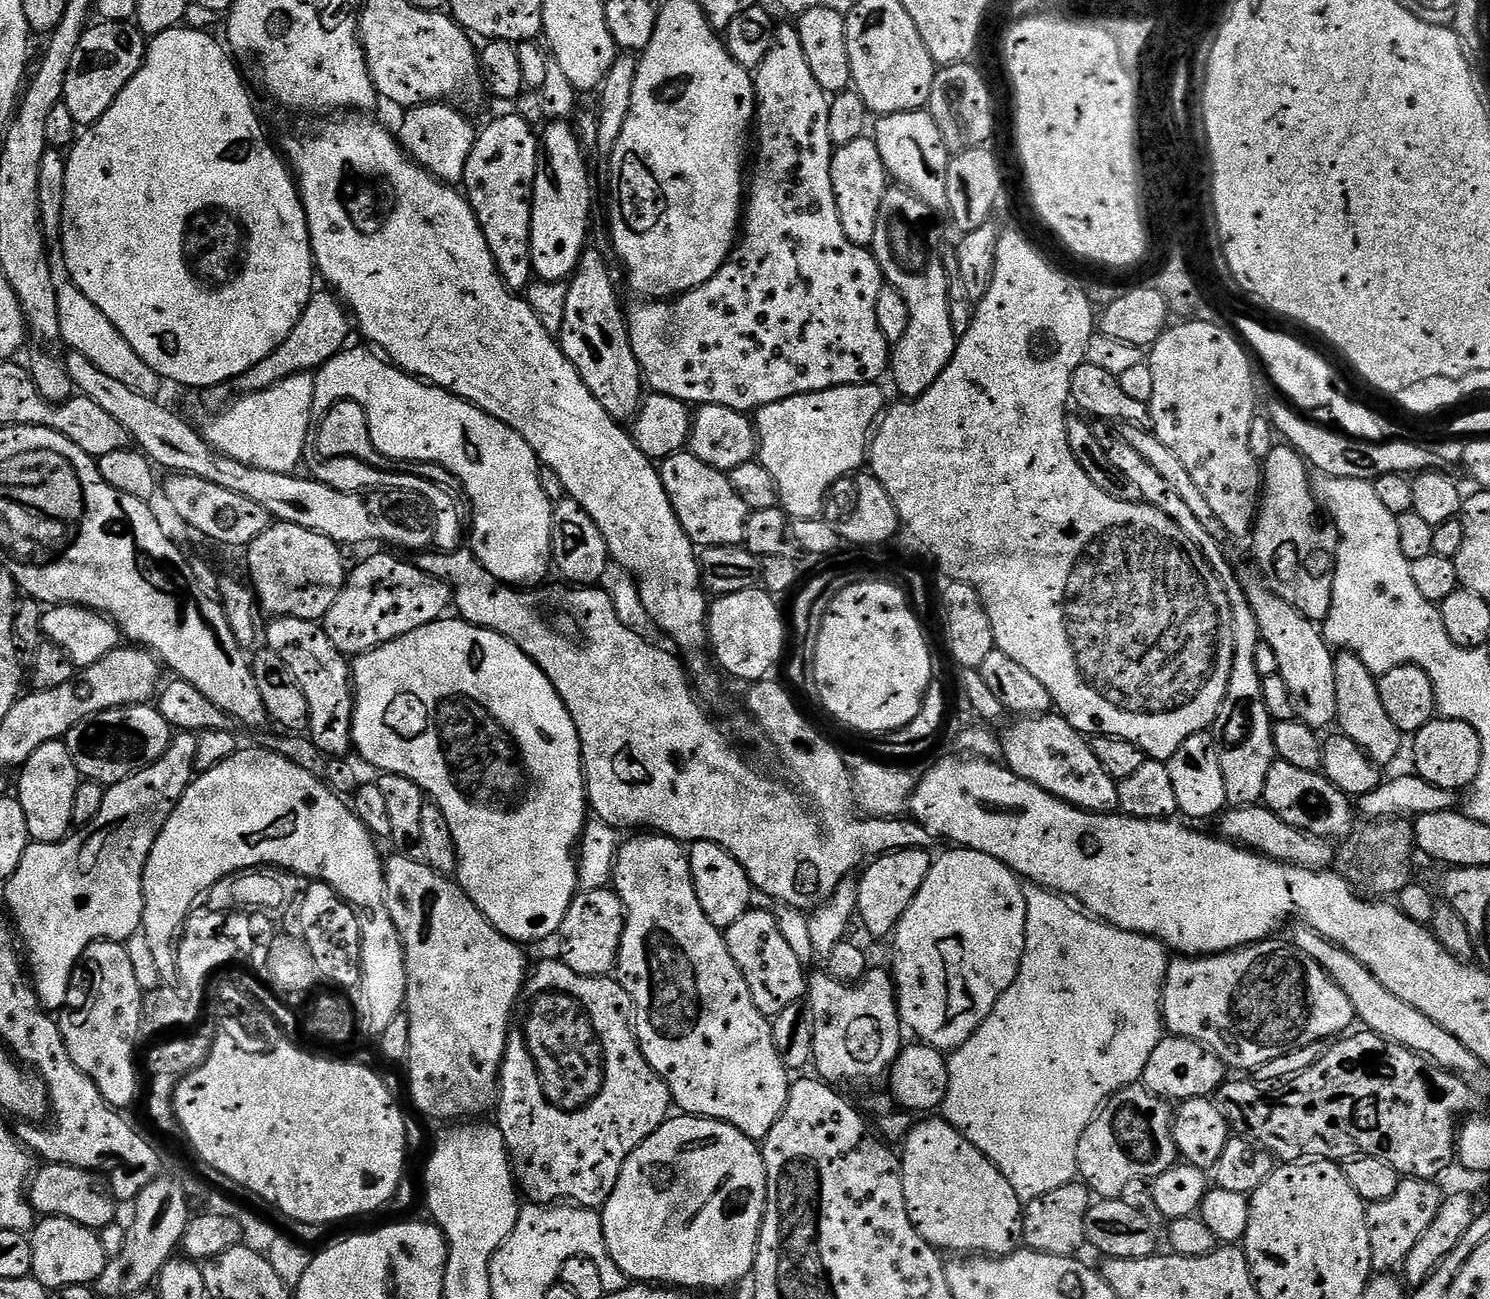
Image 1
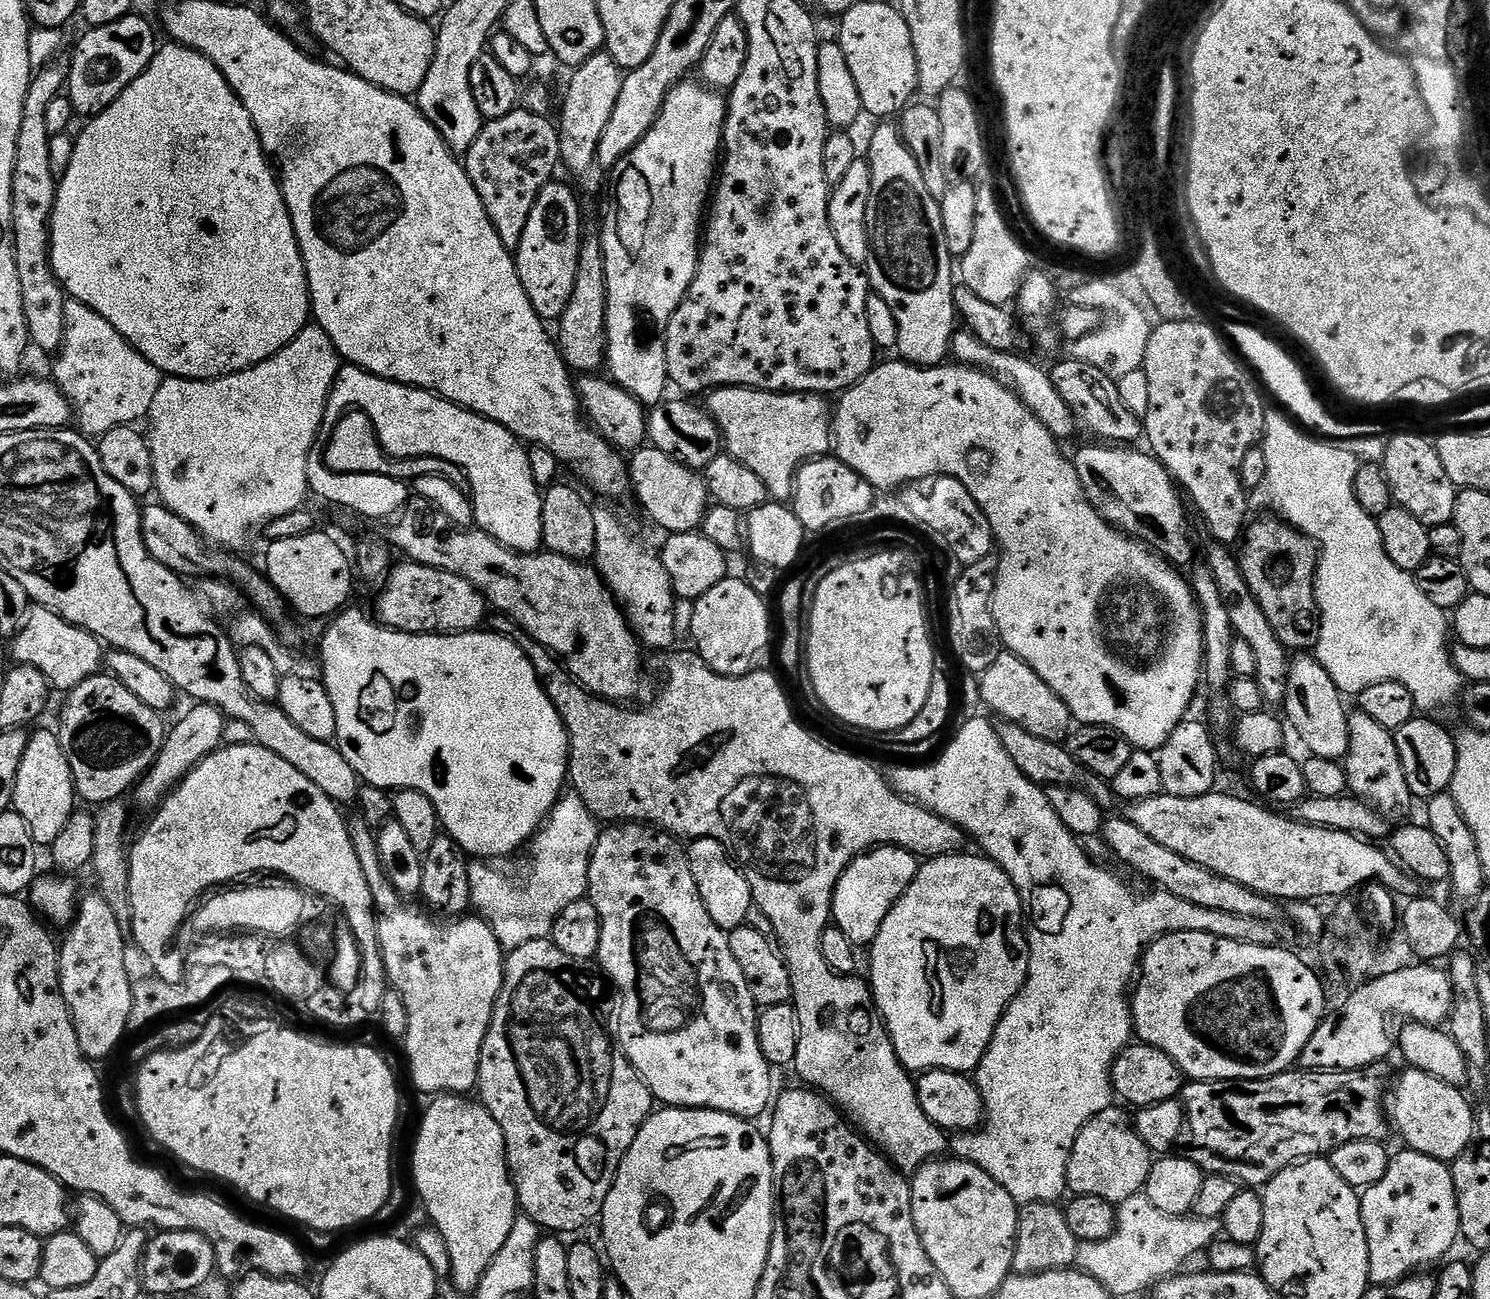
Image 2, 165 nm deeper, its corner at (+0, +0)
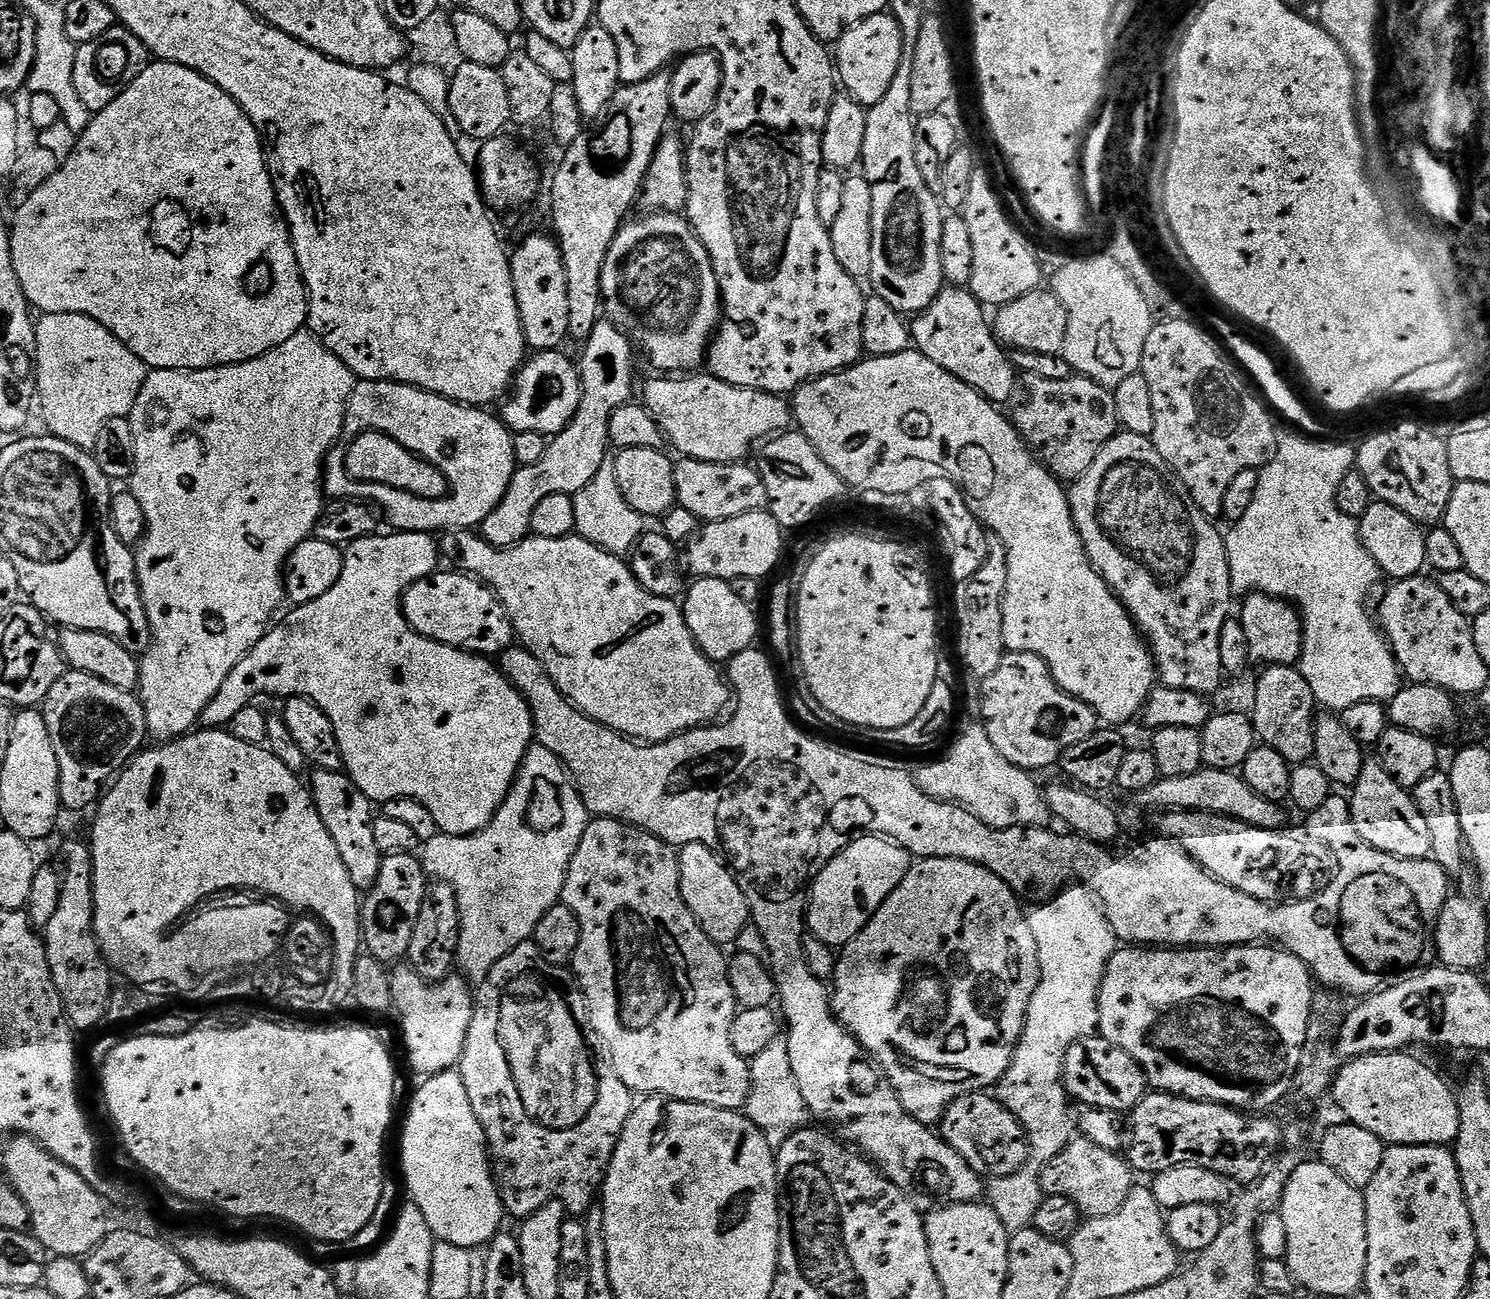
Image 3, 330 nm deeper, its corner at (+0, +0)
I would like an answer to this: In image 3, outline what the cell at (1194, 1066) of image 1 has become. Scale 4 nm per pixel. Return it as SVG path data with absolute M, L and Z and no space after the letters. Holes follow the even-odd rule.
M1099 1034L1088 1036L1070 1046L1064 1059L1064 1088L1077 1105L1105 1108L1121 1114L1131 1112L1133 1106L1150 1091L1142 1065L1126 1054L1126 1050L1112 1047Z

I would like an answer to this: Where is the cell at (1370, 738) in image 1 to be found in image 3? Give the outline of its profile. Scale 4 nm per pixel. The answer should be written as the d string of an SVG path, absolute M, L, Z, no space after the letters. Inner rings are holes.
M1369 759L1362 766L1358 782L1350 788L1350 807L1358 834L1362 834L1364 841L1372 848L1411 860L1431 857L1430 830L1426 821L1422 819L1422 814L1418 814L1418 806L1412 801L1409 789L1403 788L1379 759Z

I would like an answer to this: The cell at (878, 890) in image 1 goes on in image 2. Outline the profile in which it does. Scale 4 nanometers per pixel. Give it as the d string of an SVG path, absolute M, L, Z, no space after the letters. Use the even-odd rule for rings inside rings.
M881 846L857 856L836 883L832 899L832 920L835 927L840 928L852 944L870 946L878 930L882 930L886 914L890 914L890 910L910 886L910 882L914 882L917 867L916 855L904 848Z

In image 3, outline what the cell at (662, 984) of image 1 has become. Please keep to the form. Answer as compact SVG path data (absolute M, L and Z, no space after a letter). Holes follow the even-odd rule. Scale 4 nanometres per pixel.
M593 819L582 834L582 842L578 842L578 850L568 867L562 902L566 907L574 910L580 923L580 941L578 950L570 961L570 968L582 993L586 1016L591 1027L593 1024L597 1034L608 1043L609 1054L607 1055L618 1078L622 1078L622 1082L633 1094L651 1094L670 1100L689 1100L692 1104L705 1104L715 1108L743 1109L748 1103L748 1095L752 1089L752 1070L749 1061L740 1056L738 1050L734 1050L732 1041L738 1005L734 998L734 990L730 986L728 960L720 953L723 952L721 945L715 944L702 930L702 926L696 921L694 914L682 898L680 858L677 849L654 834L645 832L642 828L635 828L633 824L625 824L622 820Z

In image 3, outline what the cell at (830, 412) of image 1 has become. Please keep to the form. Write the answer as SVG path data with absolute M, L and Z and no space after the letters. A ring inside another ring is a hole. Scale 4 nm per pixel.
M684 374L679 378L656 378L660 380L650 381L645 386L642 397L643 405L656 419L656 425L660 427L663 439L667 443L669 440L680 451L681 457L719 464L739 464L753 455L757 445L785 431L793 423L789 401L783 395L742 386L730 386L730 382L722 382L711 374L696 375L700 374Z

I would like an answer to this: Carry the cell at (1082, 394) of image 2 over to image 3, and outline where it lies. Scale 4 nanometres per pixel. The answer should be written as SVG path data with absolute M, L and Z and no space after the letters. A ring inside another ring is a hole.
M1073 374L1070 378L1051 380L1050 378L1031 377L1028 383L1028 397L1010 412L1010 419L1015 424L1020 437L1038 457L1041 464L1061 482L1074 482L1086 470L1090 462L1098 458L1102 446L1110 442L1121 431L1118 410L1114 410L1112 389L1102 387L1088 376Z

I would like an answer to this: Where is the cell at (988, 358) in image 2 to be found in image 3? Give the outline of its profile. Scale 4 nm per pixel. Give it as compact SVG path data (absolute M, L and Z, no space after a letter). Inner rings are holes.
M946 286L927 310L911 321L912 341L924 357L930 358L947 373L954 374L972 389L977 389L992 403L1002 406L1016 390L1018 372L984 312L985 307L978 303L972 292Z

